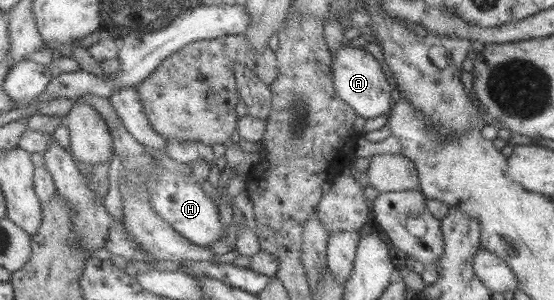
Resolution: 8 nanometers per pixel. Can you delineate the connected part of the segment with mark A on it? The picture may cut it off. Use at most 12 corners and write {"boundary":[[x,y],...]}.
{"boundary":[[336,50],[337,96],[364,120],[387,115],[389,74],[370,51]]}

